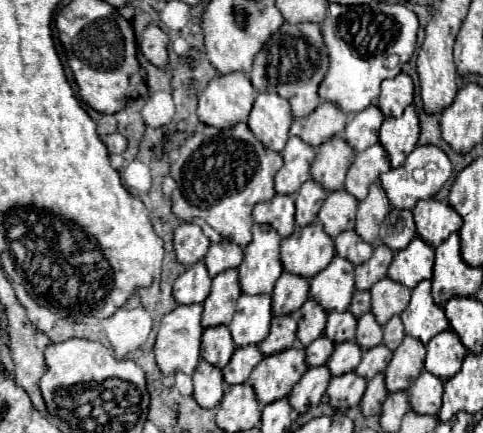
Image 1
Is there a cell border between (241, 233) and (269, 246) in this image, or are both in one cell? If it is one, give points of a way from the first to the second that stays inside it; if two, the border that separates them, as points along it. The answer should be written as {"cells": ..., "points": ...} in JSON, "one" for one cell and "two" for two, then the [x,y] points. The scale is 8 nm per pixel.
{"cells":"two","points":[[244,249],[251,243],[252,227],[254,223]]}

